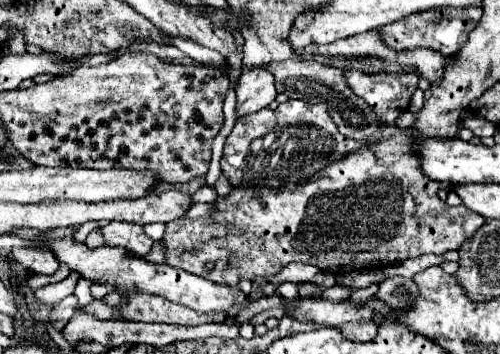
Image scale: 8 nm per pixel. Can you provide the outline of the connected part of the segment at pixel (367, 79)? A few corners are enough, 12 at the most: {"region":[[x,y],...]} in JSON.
{"region":[[361,71],[345,83],[387,125],[373,141],[397,131],[417,75]]}

